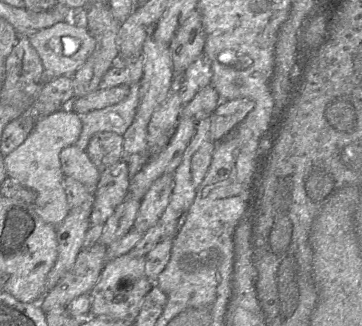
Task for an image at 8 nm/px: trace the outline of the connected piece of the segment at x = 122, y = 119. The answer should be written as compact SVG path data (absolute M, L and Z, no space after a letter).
M140 82L132 84L128 96L121 102L81 116L82 131L75 145L86 151L91 137L98 132L124 135L137 113L139 87Z

